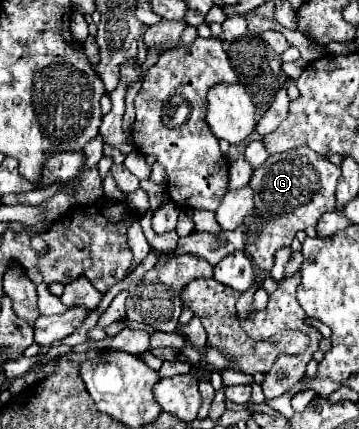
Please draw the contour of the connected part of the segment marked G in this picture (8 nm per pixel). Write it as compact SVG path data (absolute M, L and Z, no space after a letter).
M300 147L286 153L276 153L258 167L250 179L250 185L256 193L256 215L252 223L238 227L234 231L222 231L220 235L210 233L190 233L180 239L180 255L192 253L204 257L208 263L216 265L224 255L232 251L244 251L254 259L254 265L262 271L272 269L274 253L290 245L298 231L306 227L316 227L318 219L326 211L336 207L336 185L340 179L340 167L330 163L326 157L316 155L308 147Z

